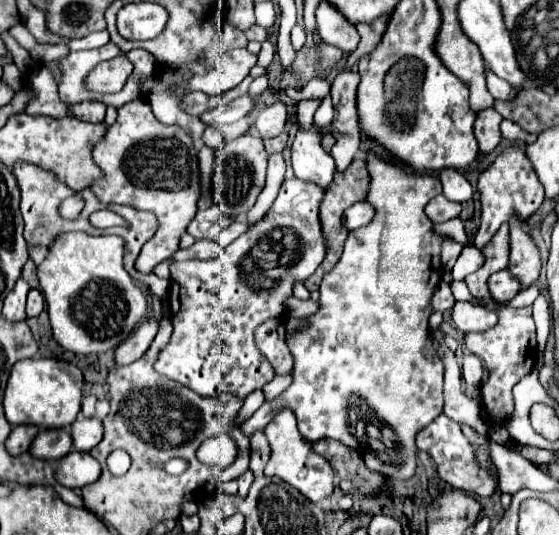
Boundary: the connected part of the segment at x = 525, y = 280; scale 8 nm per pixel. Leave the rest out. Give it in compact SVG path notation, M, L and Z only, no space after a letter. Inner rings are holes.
M510 219L510 275L520 281L520 289L530 287L540 275L540 253L524 223Z

